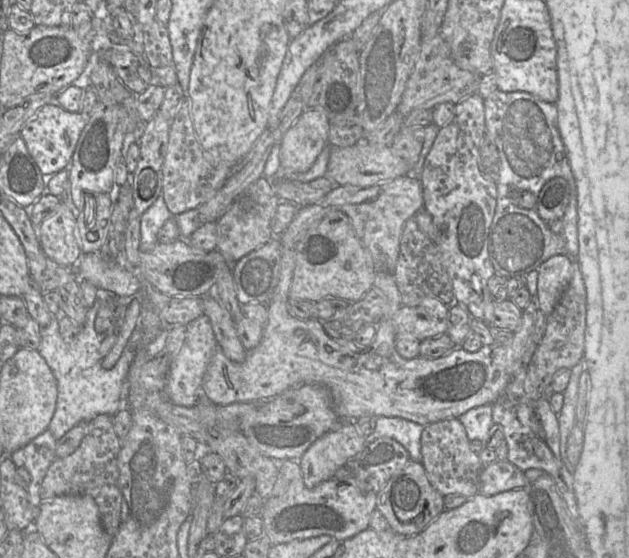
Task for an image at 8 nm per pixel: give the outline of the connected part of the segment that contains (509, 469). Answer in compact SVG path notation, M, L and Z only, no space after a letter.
M495 461L483 466L478 480L479 493L493 496L514 489L527 488L529 484L524 471L509 461Z

